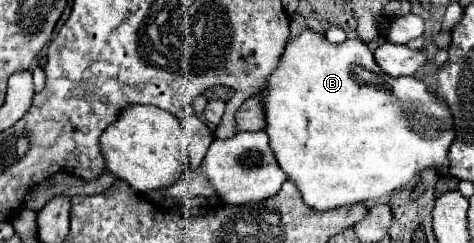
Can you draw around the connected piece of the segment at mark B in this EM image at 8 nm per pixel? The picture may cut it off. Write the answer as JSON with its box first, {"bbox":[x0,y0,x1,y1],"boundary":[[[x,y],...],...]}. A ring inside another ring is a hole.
{"bbox":[261,29,455,211],"boundary":[[[303,29],[301,35],[289,37],[279,67],[267,77],[261,101],[269,147],[281,171],[295,183],[303,201],[315,211],[385,197],[427,167],[435,167],[441,173],[447,171],[447,151],[455,137],[451,113],[427,91],[423,81],[385,75],[369,47],[359,39],[347,39],[335,45],[313,29]]]}

